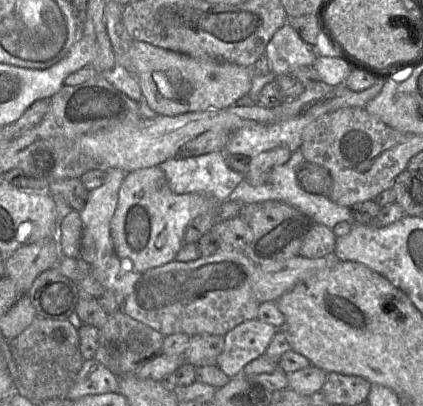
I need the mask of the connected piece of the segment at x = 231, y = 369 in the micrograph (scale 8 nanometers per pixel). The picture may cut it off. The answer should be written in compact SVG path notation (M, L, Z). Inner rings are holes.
M248 320L225 335L224 348L217 358L217 366L229 377L242 374L243 368L265 354L279 330L260 320Z

